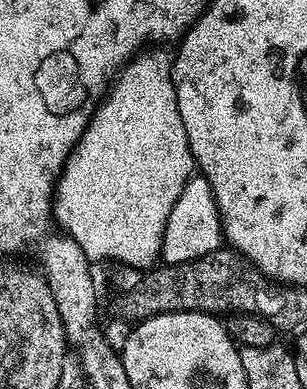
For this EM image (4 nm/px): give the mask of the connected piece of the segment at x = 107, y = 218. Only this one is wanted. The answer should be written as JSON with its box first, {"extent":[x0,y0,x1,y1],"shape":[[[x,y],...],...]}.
{"extent":[53,48,194,271],"shape":[[[146,48],[117,71],[57,179],[53,200],[56,225],[58,222],[62,226],[58,227],[94,263],[110,258],[113,264],[148,271],[160,259],[167,216],[171,216],[171,208],[175,208],[175,200],[179,200],[187,180],[194,177],[193,153],[187,144],[187,128],[183,128],[173,87],[173,54],[165,50],[168,49]]]}

